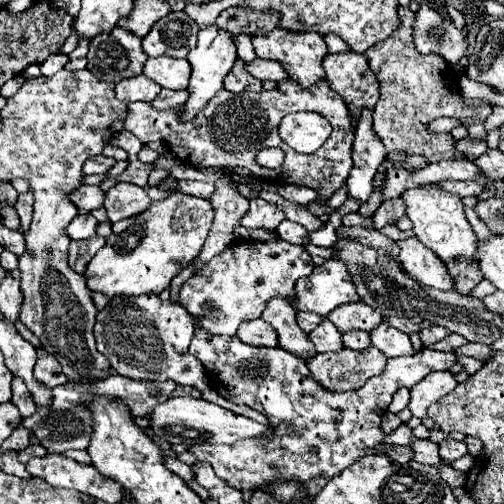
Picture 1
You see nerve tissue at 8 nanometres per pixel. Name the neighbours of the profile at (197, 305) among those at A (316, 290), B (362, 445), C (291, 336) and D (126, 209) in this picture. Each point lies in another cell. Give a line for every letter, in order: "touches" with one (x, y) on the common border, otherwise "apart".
A: touches (298, 279)
B: touches (214, 334)
C: touches (272, 298)
D: apart

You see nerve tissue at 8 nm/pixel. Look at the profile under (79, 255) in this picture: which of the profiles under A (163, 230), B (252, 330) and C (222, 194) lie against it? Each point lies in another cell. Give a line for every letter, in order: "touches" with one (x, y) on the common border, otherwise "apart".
A: touches (94, 255)
B: apart
C: apart

